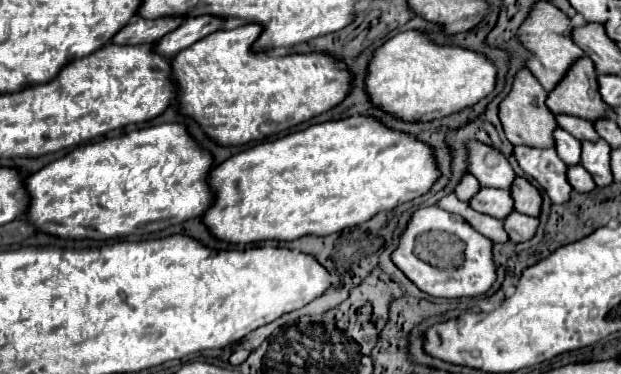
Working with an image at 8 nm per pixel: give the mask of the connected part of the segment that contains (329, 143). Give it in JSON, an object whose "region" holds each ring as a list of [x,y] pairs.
{"region":[[[357,114],[357,116],[343,118],[343,120],[329,120],[329,122],[323,122],[323,124],[313,124],[305,130],[287,134],[287,136],[271,140],[271,142],[261,142],[261,144],[257,144],[249,150],[243,150],[243,152],[231,156],[229,160],[221,162],[213,170],[213,188],[217,188],[217,200],[215,200],[213,208],[209,208],[209,212],[205,212],[203,220],[219,240],[227,240],[227,242],[233,242],[233,244],[249,244],[249,242],[261,242],[261,240],[293,240],[293,238],[305,236],[305,234],[329,236],[333,232],[341,232],[343,228],[351,228],[351,226],[357,226],[365,220],[371,220],[379,212],[393,210],[395,206],[399,206],[403,202],[411,202],[411,200],[427,194],[439,178],[441,178],[441,170],[437,166],[435,148],[431,144],[421,142],[419,138],[415,138],[409,132],[397,132],[397,130],[385,126],[375,116],[359,116]]]}

